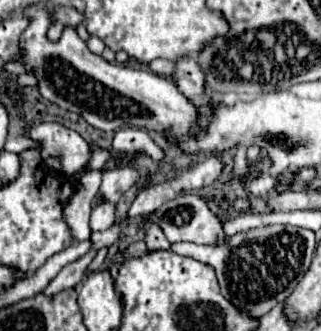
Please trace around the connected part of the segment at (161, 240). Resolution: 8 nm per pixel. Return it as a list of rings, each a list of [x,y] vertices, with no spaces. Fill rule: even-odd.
[[[152,225],[152,227],[146,229],[146,239],[144,239],[144,241],[146,241],[146,245],[148,245],[150,251],[168,249],[168,247],[170,247],[170,243],[168,243],[164,231],[162,231],[158,225]]]

